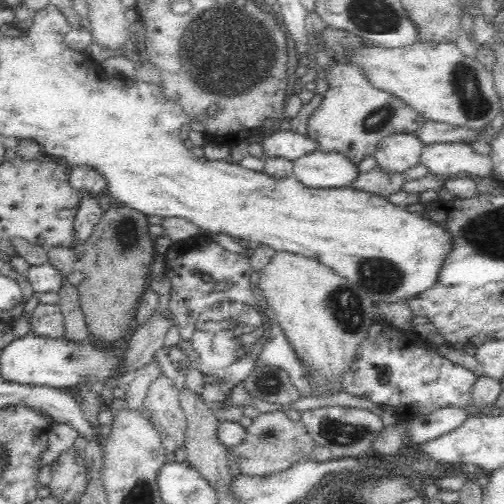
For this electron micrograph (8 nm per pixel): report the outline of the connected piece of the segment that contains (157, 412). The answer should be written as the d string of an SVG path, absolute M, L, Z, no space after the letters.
M160 376L152 382L143 400L143 408L150 410L151 416L148 420L160 435L166 452L174 453L182 448L187 424L172 382L168 378Z

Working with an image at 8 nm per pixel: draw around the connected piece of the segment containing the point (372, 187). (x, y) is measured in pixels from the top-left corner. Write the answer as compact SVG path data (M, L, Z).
M377 165L372 170L360 174L359 179L352 186L388 197L402 189L407 180L406 172L391 172Z

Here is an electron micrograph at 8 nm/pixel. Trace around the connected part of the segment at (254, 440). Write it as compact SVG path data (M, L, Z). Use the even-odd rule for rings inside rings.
M272 410L261 412L253 418L252 424L246 429L246 438L232 447L232 458L242 474L262 476L284 471L290 463L296 464L298 460L310 457L315 445L304 426L288 418L284 410Z

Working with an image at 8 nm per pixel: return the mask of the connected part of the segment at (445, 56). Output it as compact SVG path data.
M420 40L406 47L372 48L350 55L348 60L362 64L377 88L402 98L427 121L479 127L492 122L500 112L503 96L495 88L492 72L459 40Z

